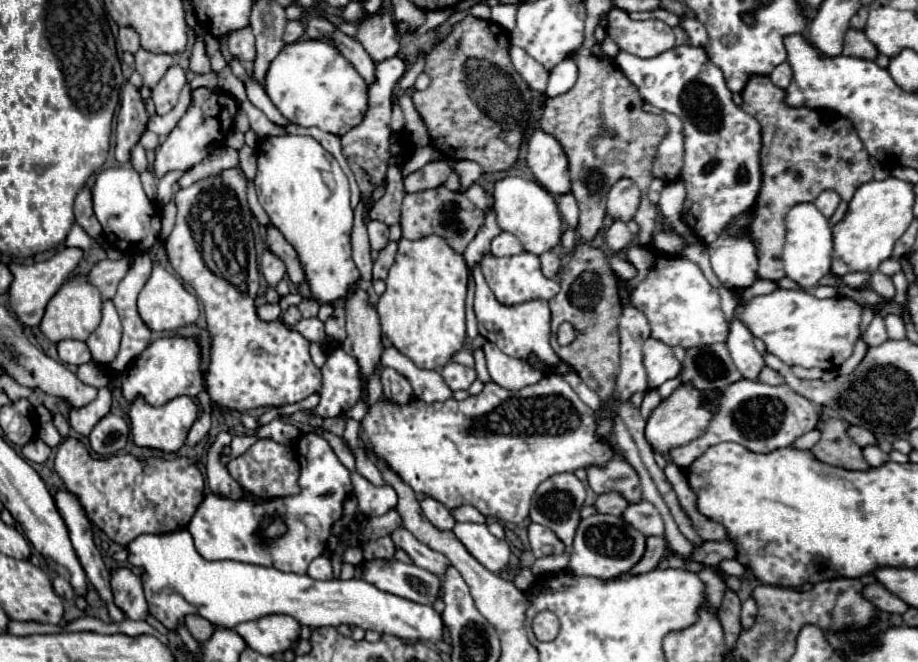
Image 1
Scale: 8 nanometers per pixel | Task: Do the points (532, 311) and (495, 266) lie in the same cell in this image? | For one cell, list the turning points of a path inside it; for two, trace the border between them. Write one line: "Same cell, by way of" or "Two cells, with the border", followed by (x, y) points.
Two cells, with the border (481, 264), (481, 270), (490, 291), (494, 293), (496, 299), (502, 305), (512, 308), (514, 305), (521, 305), (528, 301), (549, 300)

